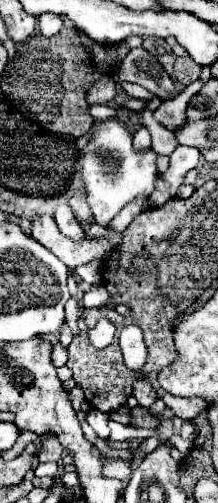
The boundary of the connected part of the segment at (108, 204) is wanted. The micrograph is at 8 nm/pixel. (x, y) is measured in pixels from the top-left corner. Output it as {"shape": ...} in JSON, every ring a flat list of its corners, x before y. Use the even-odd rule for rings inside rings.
{"shape":[[115,118,103,122,95,130,87,144,87,152,83,154,83,186,87,190,87,202,93,210,95,222,99,226,107,226,113,216,135,196,149,196,153,192,155,178,159,176,155,158,157,154,153,150,139,154,133,148,133,138,127,132,125,124]]}

